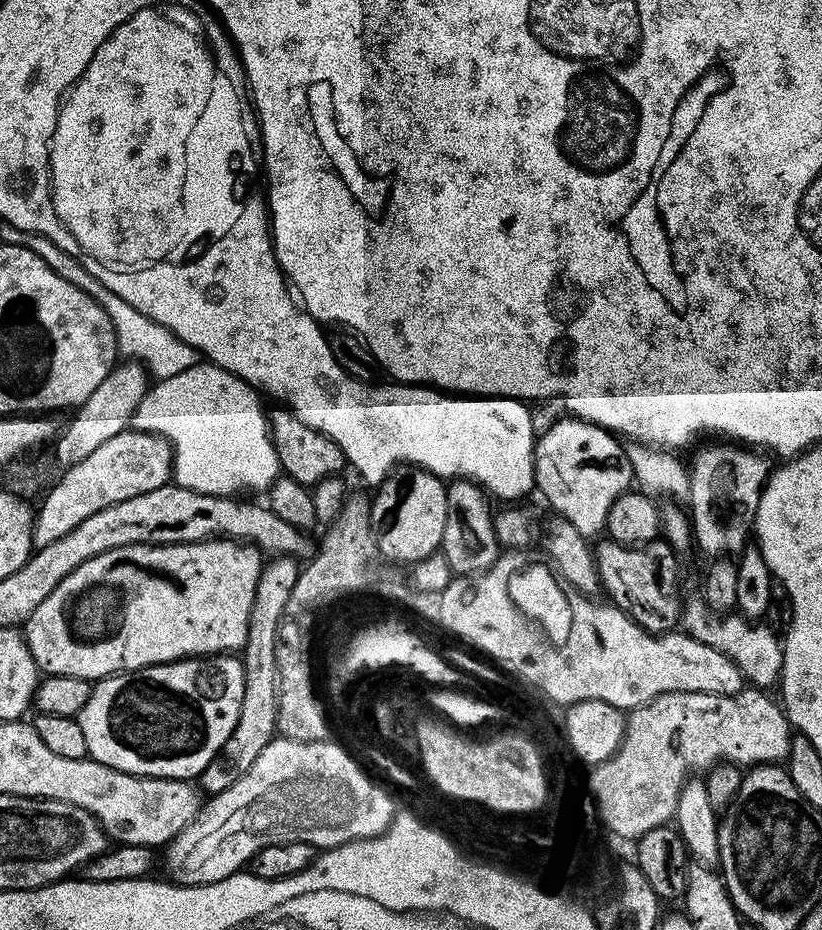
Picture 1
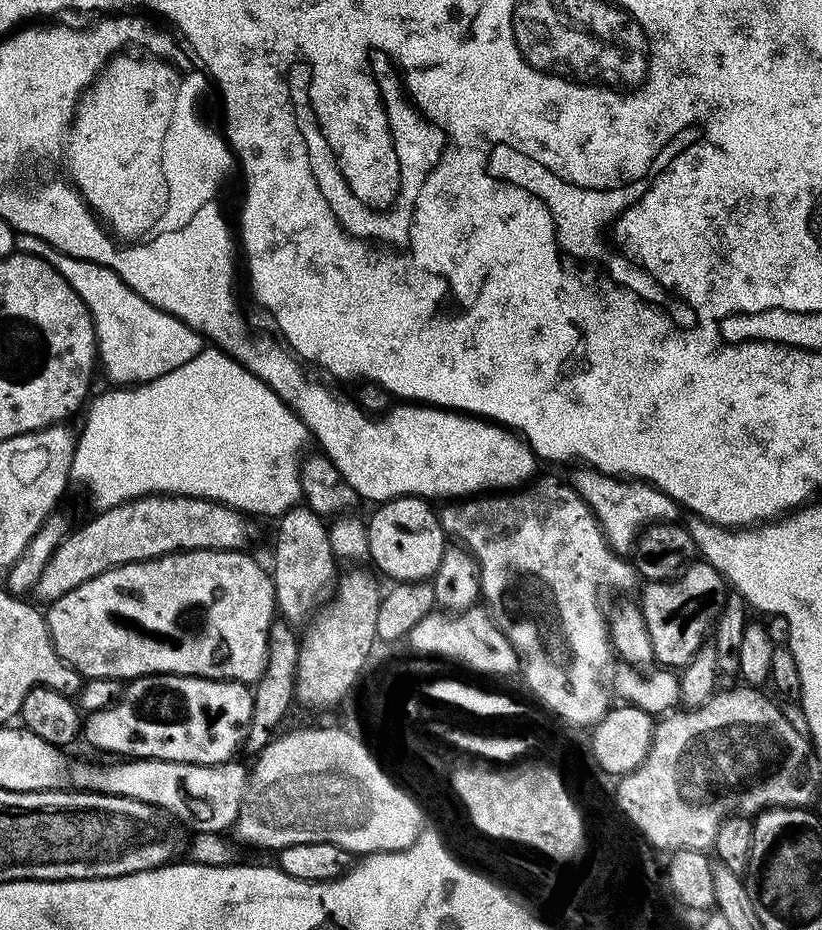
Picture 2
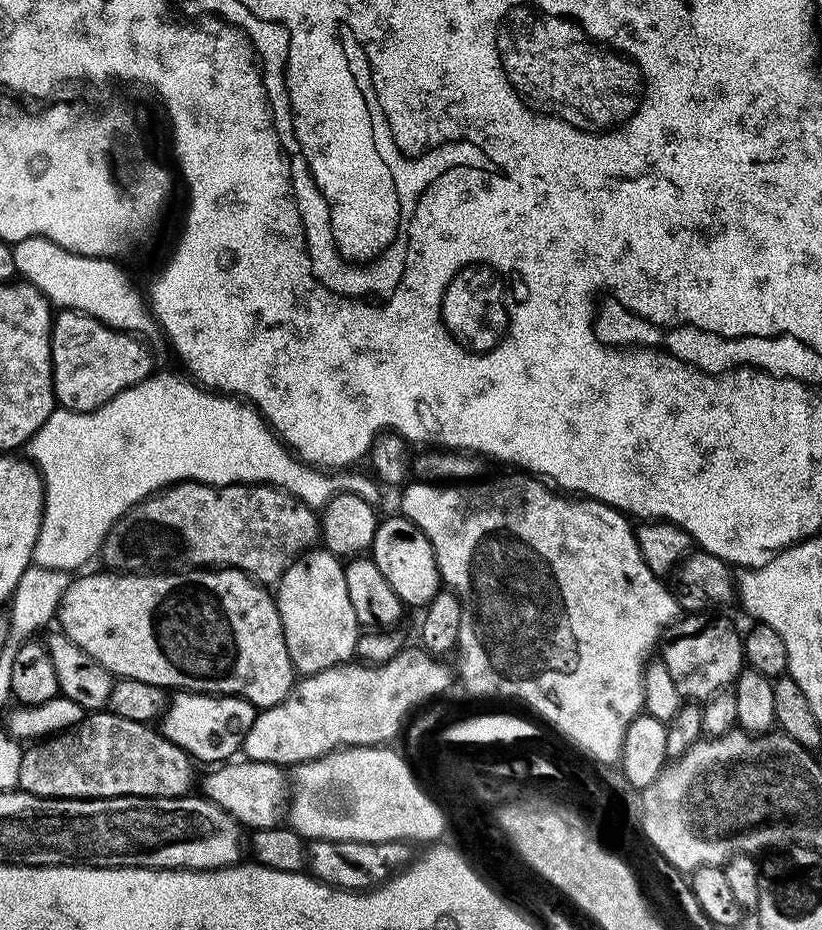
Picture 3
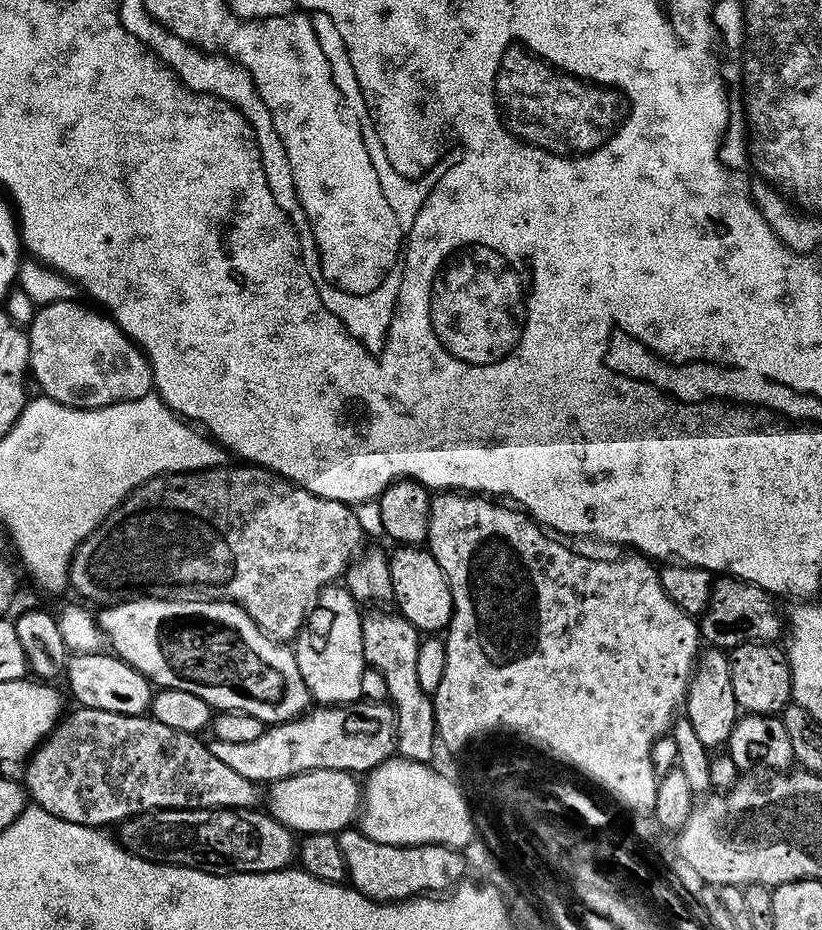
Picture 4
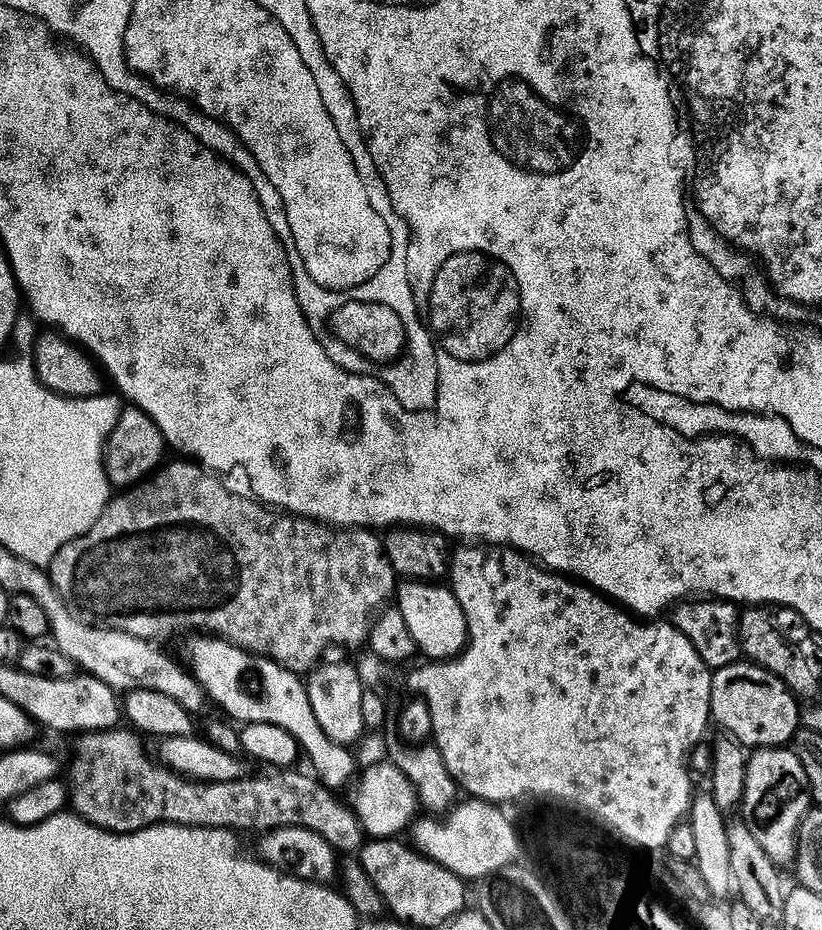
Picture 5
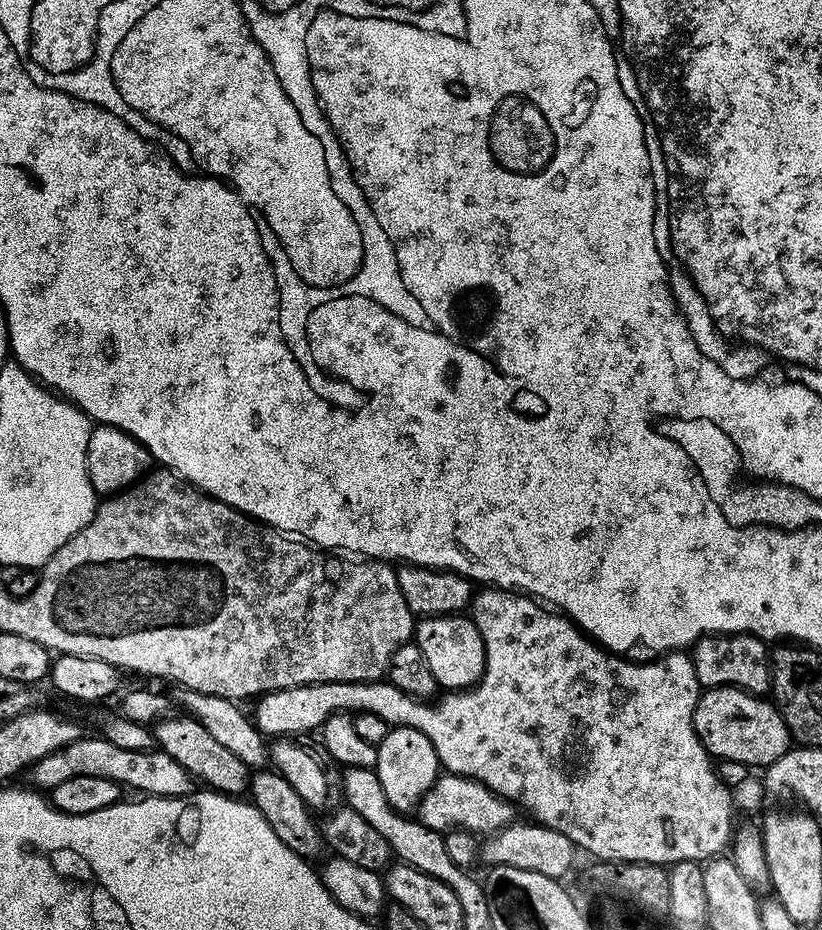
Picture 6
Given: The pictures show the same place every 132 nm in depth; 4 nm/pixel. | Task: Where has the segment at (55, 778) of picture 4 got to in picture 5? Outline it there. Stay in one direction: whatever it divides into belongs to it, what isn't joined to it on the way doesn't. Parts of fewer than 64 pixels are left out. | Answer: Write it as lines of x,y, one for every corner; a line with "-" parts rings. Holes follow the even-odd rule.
126,726
102,728
79,733
76,739
66,777
69,805
75,815
108,832
137,832
161,822
188,830
249,828
255,834
263,834
282,826
302,826
322,834
322,838
326,838
326,842
330,842
330,846
340,854
359,853
360,845
366,839
364,827
351,807
345,801
343,804
333,789
321,784
315,775
307,771
272,770
269,776
245,775
235,780
190,780
176,775
171,768
165,767
153,757
151,759
141,740
143,737
135,729

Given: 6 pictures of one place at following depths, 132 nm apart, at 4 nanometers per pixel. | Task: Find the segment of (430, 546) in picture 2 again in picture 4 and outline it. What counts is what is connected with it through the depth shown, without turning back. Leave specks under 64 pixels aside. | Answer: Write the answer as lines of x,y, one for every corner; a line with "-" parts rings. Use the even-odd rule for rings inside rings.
400,546
389,555
392,600
399,615
406,617
421,634
440,634
452,620
452,595
442,566
424,546

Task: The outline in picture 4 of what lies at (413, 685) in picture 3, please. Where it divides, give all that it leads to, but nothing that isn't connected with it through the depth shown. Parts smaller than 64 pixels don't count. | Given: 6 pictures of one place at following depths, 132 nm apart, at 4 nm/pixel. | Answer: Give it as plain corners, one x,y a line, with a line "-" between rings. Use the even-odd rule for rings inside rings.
357,702
339,706
316,706
297,716
295,720
287,720
284,724
274,724
265,727
254,742
222,742
218,739
211,741
210,747
214,758
226,762
230,770
242,774
242,778
264,786
274,780
285,780
297,776
300,772
309,772
319,768
333,768
353,774
367,774
377,768
384,760
396,752
396,713
391,703

